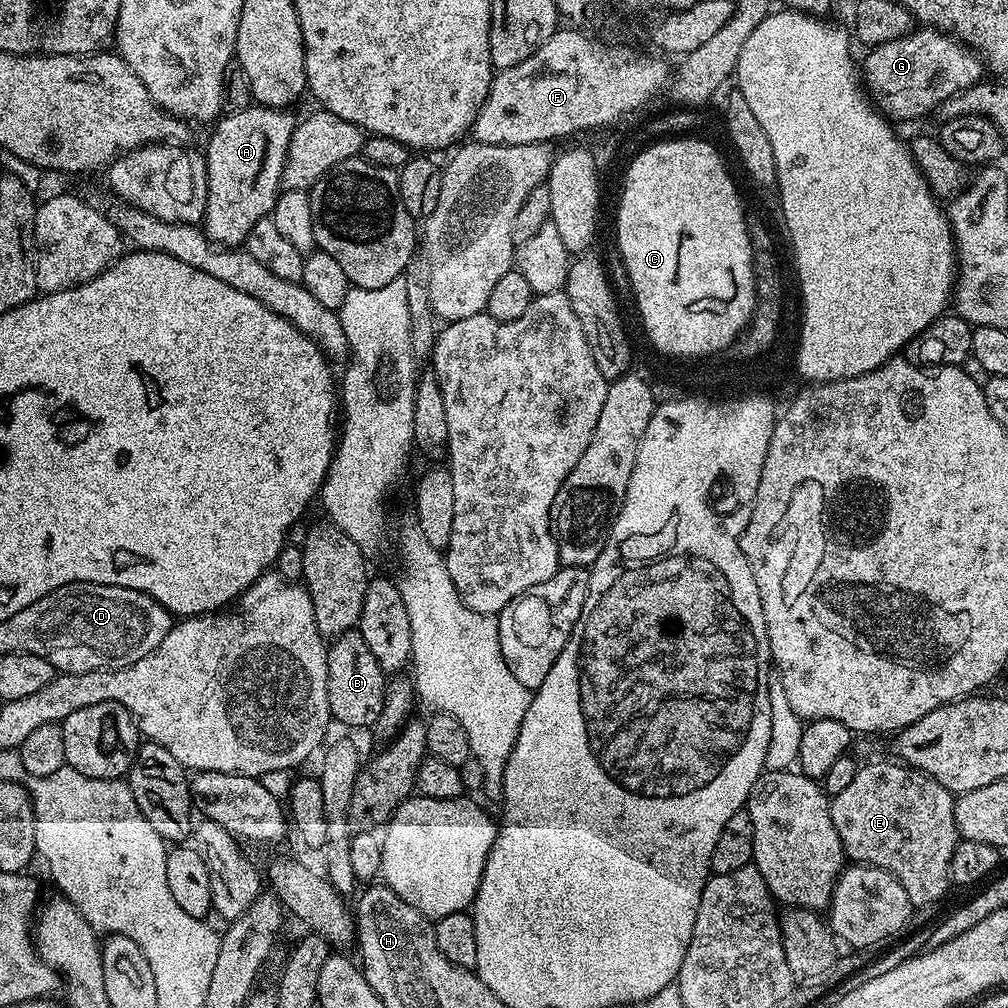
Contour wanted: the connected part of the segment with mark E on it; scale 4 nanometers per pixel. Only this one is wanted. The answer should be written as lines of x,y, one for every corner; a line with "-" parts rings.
891,762
892,764
864,764
858,770
858,774
854,774
854,778
846,785
846,790
842,790
842,794
831,797
830,800
830,818
834,822
834,830
838,830
838,838
844,847
844,855
849,861
857,864
871,864
874,868
886,870
893,876
902,886
902,890
906,890
908,901
912,903
913,909
922,906
939,905
939,900
947,894
950,889
950,860
954,858
954,850
956,845
960,843
962,837
956,828
954,820
954,806
956,801
953,793
948,792
934,778
930,778
926,773
920,772
916,768
907,767
899,762

